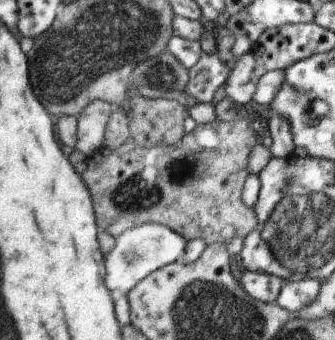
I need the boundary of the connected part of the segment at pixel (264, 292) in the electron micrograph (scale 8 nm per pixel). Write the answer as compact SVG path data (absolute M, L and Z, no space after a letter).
M245 270L240 279L240 285L243 285L244 291L256 301L265 304L274 304L282 291L283 284L286 283L283 278L272 274L254 273Z

